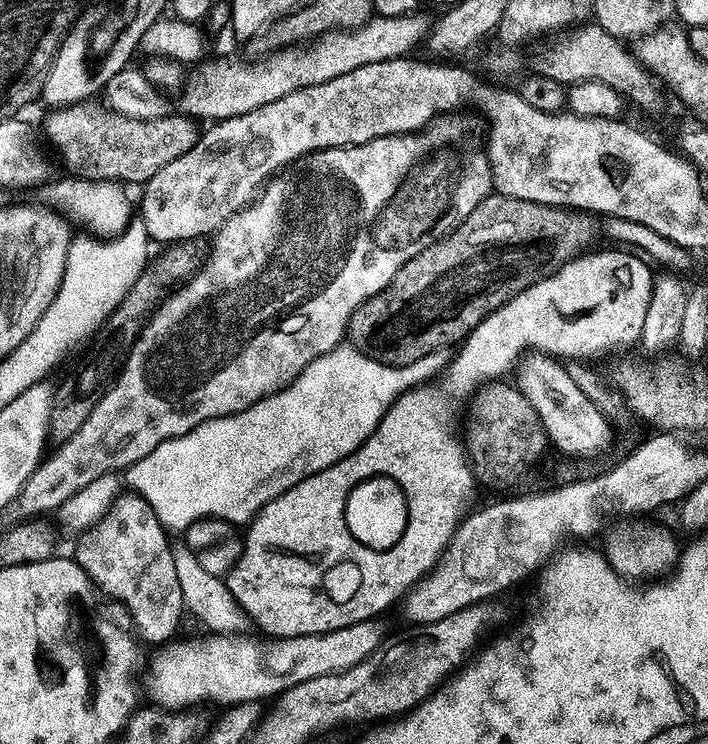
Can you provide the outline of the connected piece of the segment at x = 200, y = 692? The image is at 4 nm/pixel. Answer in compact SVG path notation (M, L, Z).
M379 619L363 620L354 626L346 626L342 630L330 630L322 634L302 634L287 638L272 638L263 644L260 640L250 640L249 635L205 635L205 640L180 640L157 647L151 653L146 664L146 696L153 705L169 710L188 710L193 706L204 706L209 700L219 706L231 706L242 702L268 702L288 688L298 686L298 682L306 682L310 678L322 678L326 674L345 672L350 666L358 666L366 657L381 647L380 639L384 636L384 628Z

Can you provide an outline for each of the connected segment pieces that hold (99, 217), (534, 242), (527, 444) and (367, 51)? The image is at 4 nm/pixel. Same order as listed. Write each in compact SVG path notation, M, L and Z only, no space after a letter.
M71 174L65 180L49 179L39 185L41 205L65 214L73 225L81 224L81 229L96 236L113 236L123 231L134 216L134 200L128 197L129 190L123 183L114 180L82 180Z
M490 194L481 204L474 206L472 213L453 232L443 236L441 240L434 241L430 246L426 246L426 250L414 254L414 258L410 258L410 262L406 262L400 267L398 274L394 274L394 278L384 289L378 294L374 294L362 306L358 306L358 310L354 312L348 323L347 343L357 348L362 354L366 354L383 364L393 364L396 368L406 366L410 362L418 362L418 358L426 358L426 354L431 352L451 349L451 344L453 346L459 345L494 310L498 310L506 302L513 300L518 294L527 292L530 286L534 286L540 280L551 276L552 273L557 272L562 266L566 266L571 260L577 260L579 256L585 255L595 245L592 243L596 240L596 232L598 236L598 220L597 224L596 220L597 217L595 215L571 208L552 208L549 204L539 204L538 202L530 202L522 198Z
M498 379L484 384L471 397L466 416L467 412L468 425L463 425L462 439L472 471L483 487L485 484L488 488L508 488L518 483L524 471L538 463L544 451L549 451L548 431L542 426L542 418L538 418L534 406L526 402L515 383Z
M417 10L402 18L373 15L360 28L325 32L323 36L317 36L303 46L285 46L276 52L267 53L260 58L264 60L256 64L248 60L212 60L209 64L201 63L201 68L193 76L191 73L187 77L182 88L184 97L180 104L185 109L181 109L189 117L205 116L208 122L225 120L250 110L258 110L258 106L266 106L266 102L274 102L299 88L330 82L330 78L358 70L358 66L407 57L428 39L430 21L422 13Z

